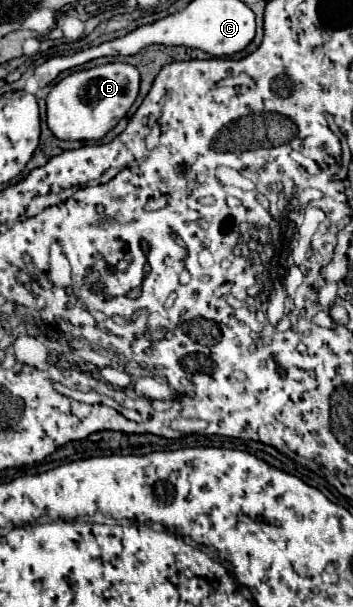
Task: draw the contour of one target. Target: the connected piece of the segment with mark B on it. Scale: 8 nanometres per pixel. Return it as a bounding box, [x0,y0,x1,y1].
[47,62,139,140]

